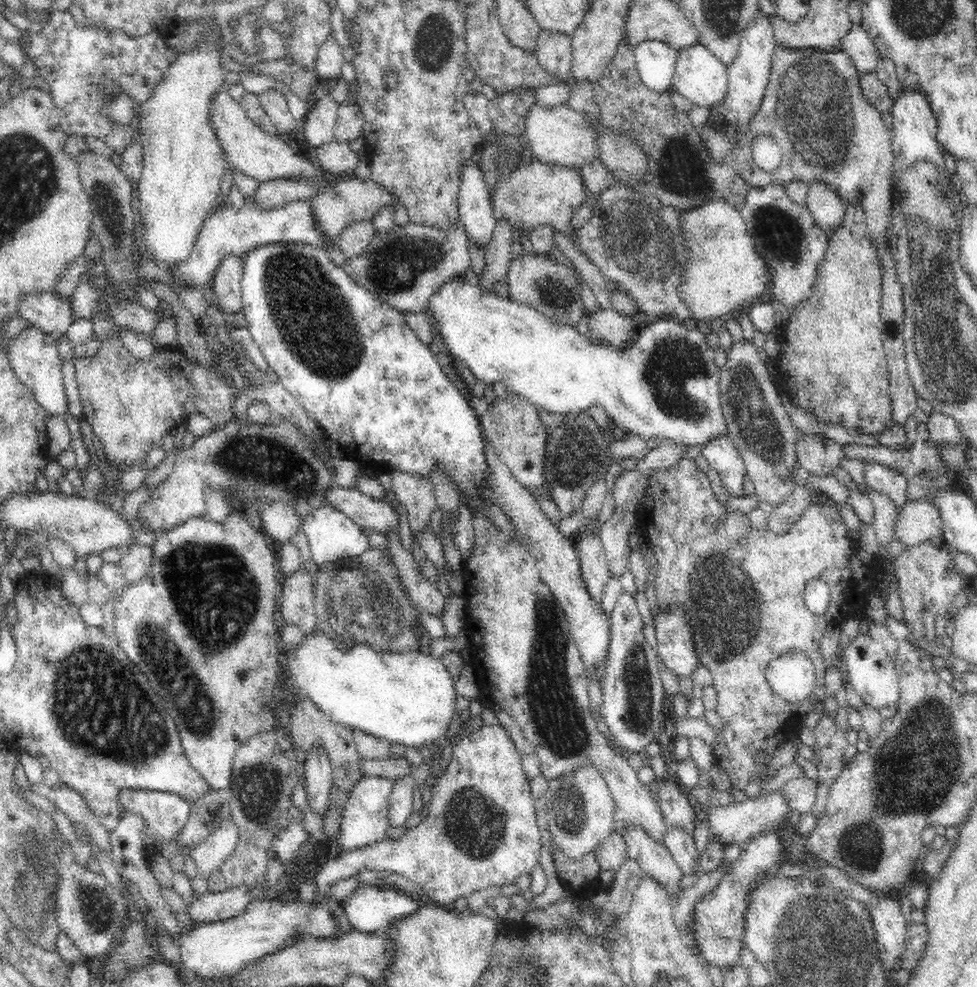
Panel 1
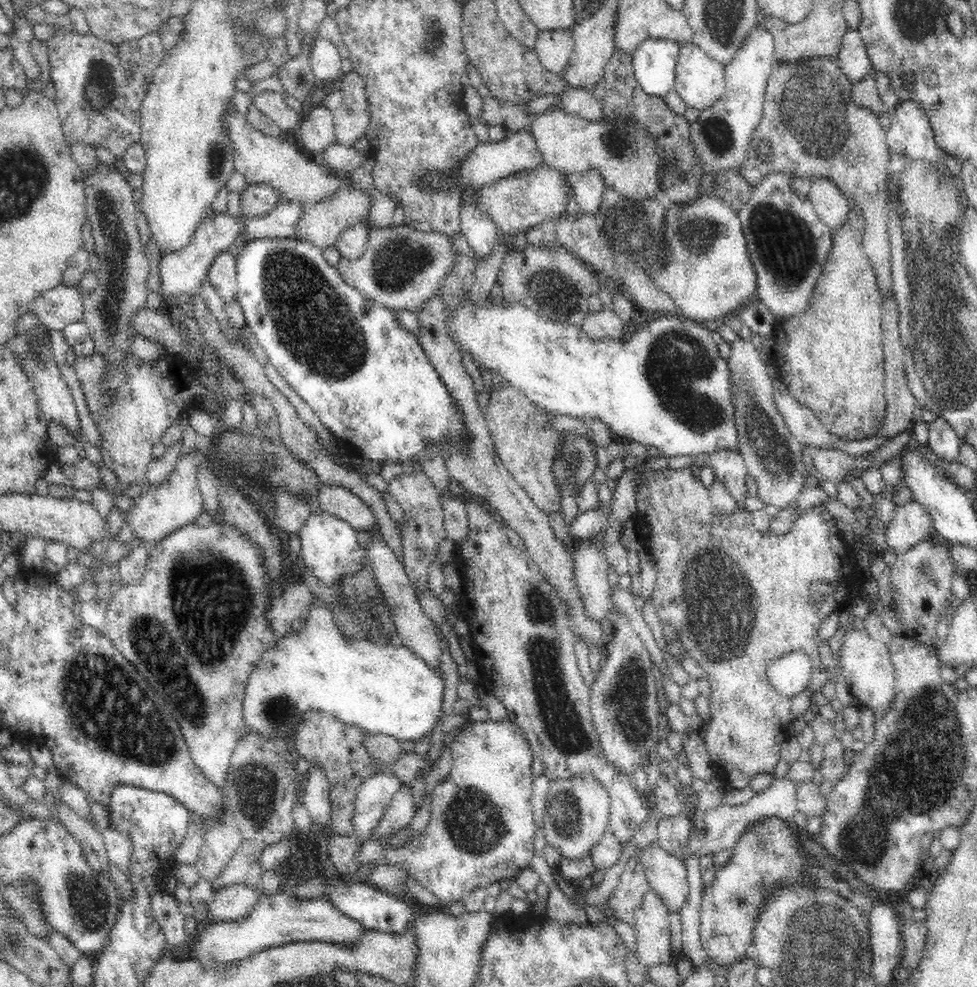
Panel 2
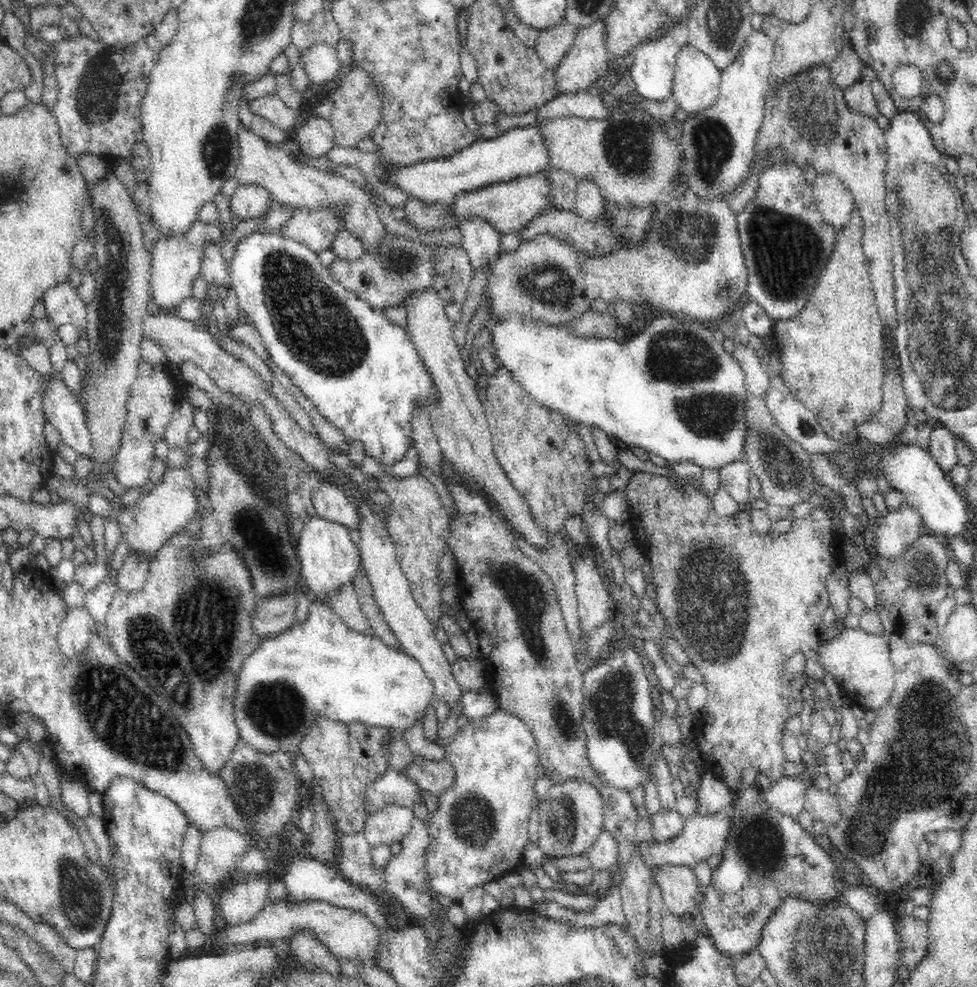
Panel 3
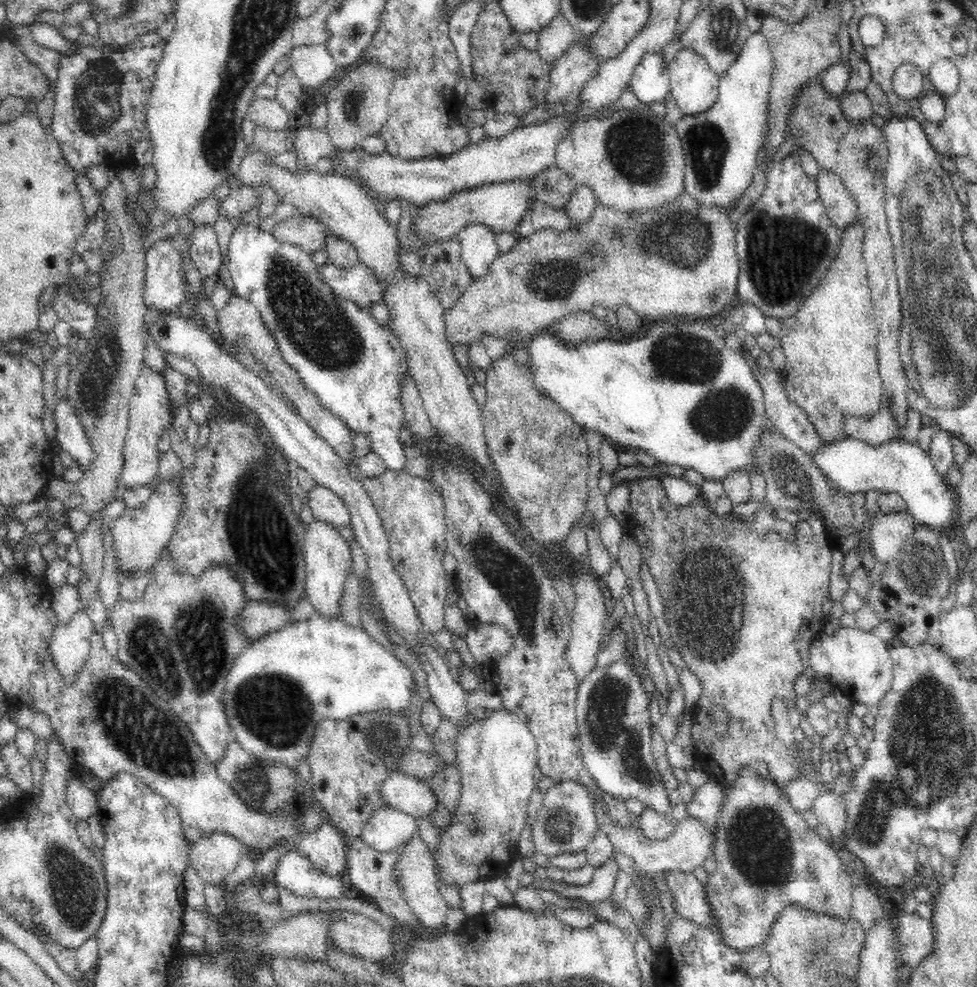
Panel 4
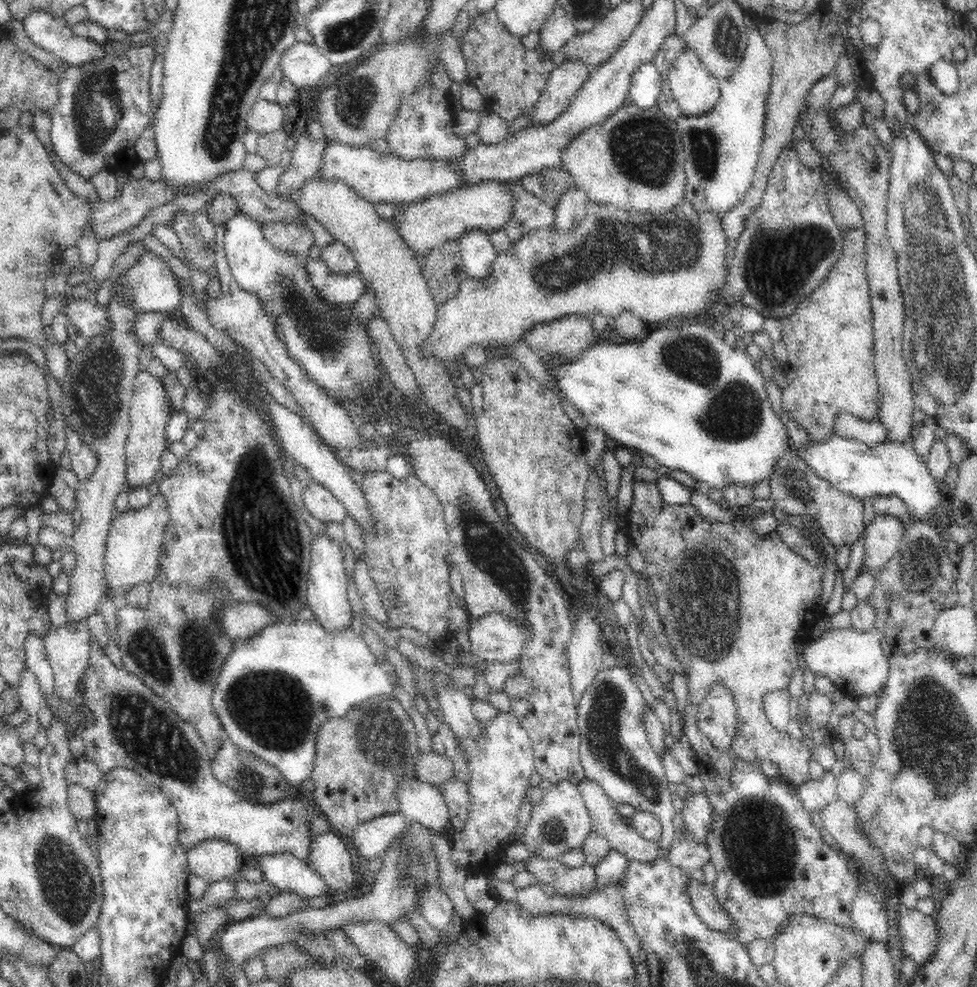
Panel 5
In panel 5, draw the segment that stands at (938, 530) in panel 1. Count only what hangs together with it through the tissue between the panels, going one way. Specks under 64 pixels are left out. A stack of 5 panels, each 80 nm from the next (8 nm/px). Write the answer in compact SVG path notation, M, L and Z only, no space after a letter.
M877 515L866 528L865 570L880 572L883 566L898 552L899 544L906 534L907 525L896 516Z

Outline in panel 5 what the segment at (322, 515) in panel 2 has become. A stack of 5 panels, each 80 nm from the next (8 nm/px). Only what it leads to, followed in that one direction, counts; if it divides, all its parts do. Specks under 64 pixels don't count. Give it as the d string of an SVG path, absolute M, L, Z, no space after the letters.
M325 532L314 534L310 549L309 579L307 582L307 606L324 628L335 631L349 627L353 620L350 601L346 592L348 578L344 566L342 542L332 540Z

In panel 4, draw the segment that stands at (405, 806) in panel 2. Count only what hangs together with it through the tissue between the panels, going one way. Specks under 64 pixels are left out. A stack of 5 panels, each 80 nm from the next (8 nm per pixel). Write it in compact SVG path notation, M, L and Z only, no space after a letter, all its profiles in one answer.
M382 805L370 815L362 826L363 840L378 852L402 846L417 830L416 818L404 811Z

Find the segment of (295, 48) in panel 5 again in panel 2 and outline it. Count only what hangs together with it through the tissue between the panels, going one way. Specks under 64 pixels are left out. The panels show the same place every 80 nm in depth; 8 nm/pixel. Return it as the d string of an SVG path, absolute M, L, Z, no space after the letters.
M319 38L309 52L310 66L318 82L340 79L344 72L340 66L338 46L328 39Z

